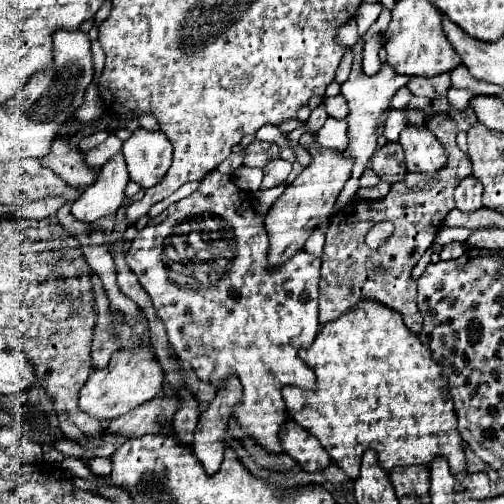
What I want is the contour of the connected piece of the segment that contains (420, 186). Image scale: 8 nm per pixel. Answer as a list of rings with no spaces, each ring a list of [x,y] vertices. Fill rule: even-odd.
[[[434,115],[430,117],[428,129],[432,129],[434,137],[450,155],[450,165],[442,169],[442,173],[406,173],[404,181],[392,185],[390,193],[382,201],[356,203],[356,213],[342,213],[342,223],[330,223],[326,231],[324,255],[321,257],[318,301],[320,325],[338,319],[342,313],[354,309],[360,301],[370,299],[398,311],[412,333],[418,335],[422,331],[422,315],[416,307],[416,281],[410,279],[410,271],[432,245],[444,217],[454,209],[454,189],[458,181],[472,175],[468,155],[456,145],[458,129],[454,119],[450,115]],[[378,221],[392,221],[394,235],[378,251],[366,251],[364,237]],[[378,265],[384,265],[386,271],[376,271]]]

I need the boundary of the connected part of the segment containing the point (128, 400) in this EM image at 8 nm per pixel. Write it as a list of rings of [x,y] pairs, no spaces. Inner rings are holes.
[[[138,339],[130,345],[124,345],[118,353],[114,353],[106,369],[90,373],[86,385],[80,391],[80,409],[86,411],[90,417],[98,417],[100,421],[114,419],[154,399],[162,391],[162,383],[164,383],[164,371],[156,361],[152,341]]]

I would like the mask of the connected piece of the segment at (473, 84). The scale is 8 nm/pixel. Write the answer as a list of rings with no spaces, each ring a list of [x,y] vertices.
[[[460,65],[458,69],[454,69],[454,73],[450,73],[454,85],[452,87],[458,87],[458,89],[470,89],[474,93],[478,93],[478,79],[474,79],[468,69],[464,65]]]

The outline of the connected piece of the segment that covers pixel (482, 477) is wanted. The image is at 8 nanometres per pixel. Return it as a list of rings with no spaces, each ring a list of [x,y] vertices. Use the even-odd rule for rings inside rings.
[[[474,473],[474,475],[456,475],[456,481],[462,485],[462,489],[470,491],[474,499],[486,499],[490,495],[490,481],[486,473]]]

